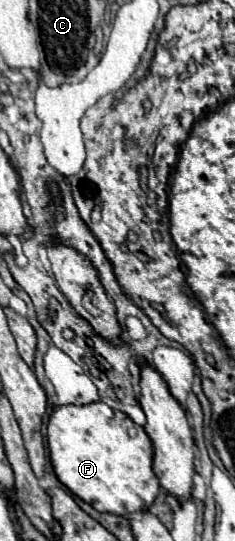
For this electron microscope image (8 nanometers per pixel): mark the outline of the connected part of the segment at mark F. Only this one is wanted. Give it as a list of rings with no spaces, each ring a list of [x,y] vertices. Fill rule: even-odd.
[[[104,401],[64,405],[50,415],[46,431],[56,477],[96,511],[126,515],[146,511],[154,503],[160,481],[152,469],[152,441],[126,413],[112,409]]]

